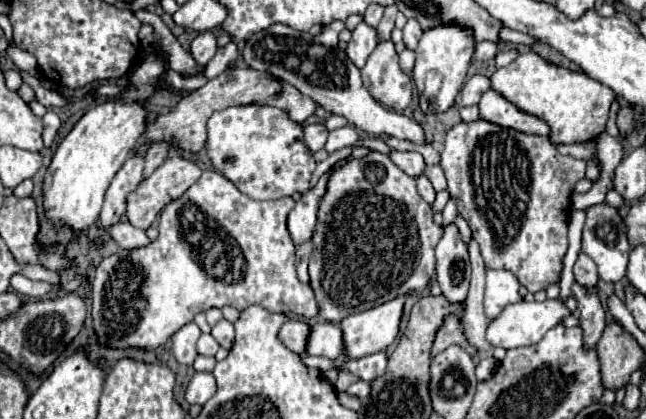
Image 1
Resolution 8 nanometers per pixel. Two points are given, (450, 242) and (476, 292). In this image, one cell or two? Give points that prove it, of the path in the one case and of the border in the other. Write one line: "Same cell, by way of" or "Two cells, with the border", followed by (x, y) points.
Two cells, with the border (463, 305), (464, 302), (467, 300), (468, 292), (470, 289), (470, 280), (472, 279), (472, 267), (470, 264), (468, 246)

